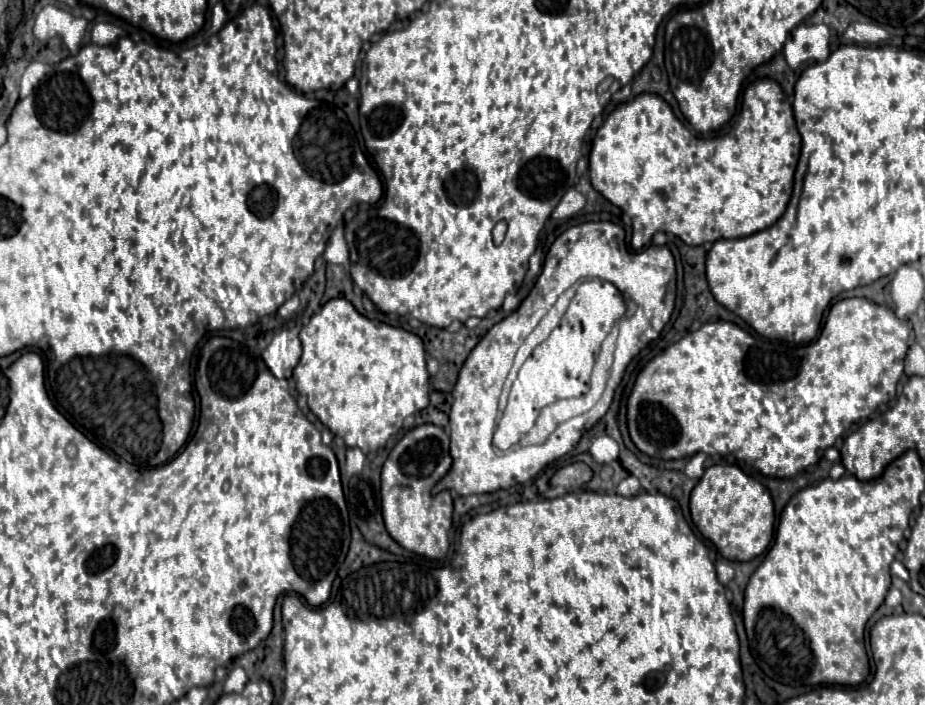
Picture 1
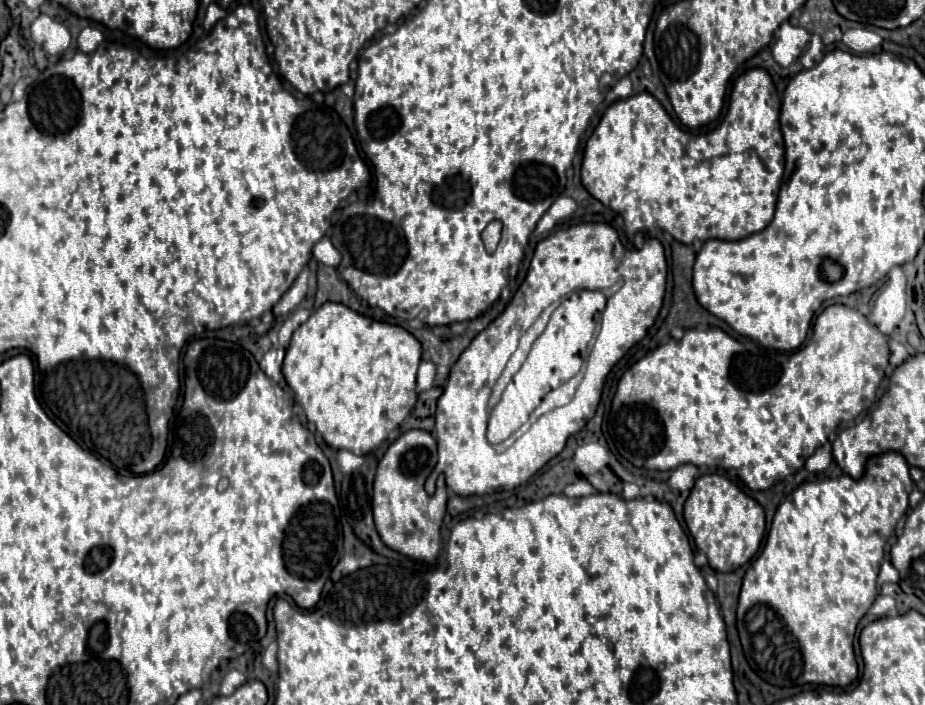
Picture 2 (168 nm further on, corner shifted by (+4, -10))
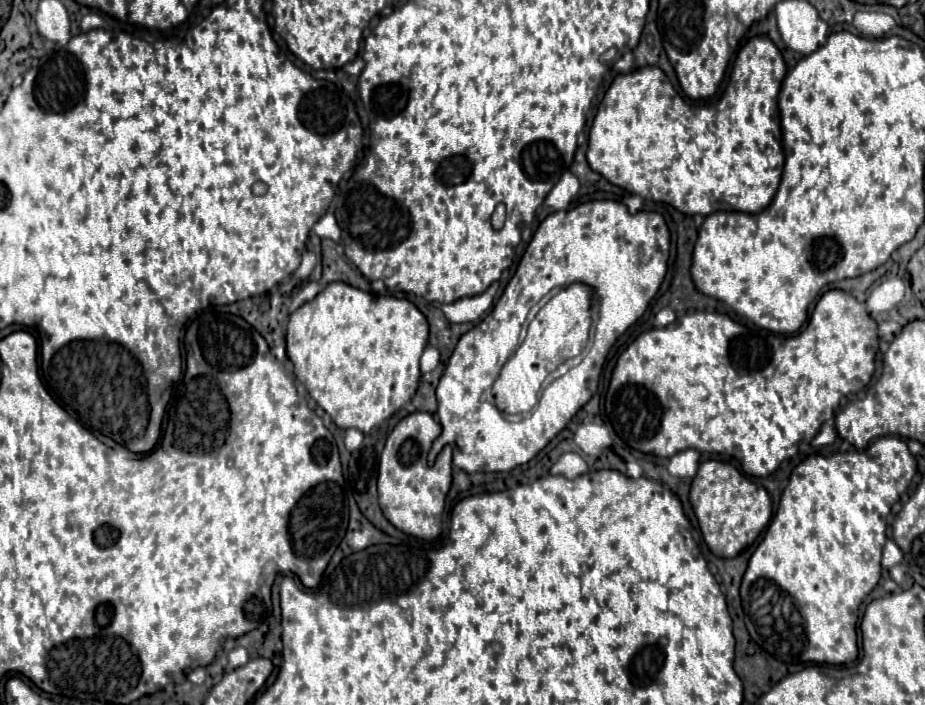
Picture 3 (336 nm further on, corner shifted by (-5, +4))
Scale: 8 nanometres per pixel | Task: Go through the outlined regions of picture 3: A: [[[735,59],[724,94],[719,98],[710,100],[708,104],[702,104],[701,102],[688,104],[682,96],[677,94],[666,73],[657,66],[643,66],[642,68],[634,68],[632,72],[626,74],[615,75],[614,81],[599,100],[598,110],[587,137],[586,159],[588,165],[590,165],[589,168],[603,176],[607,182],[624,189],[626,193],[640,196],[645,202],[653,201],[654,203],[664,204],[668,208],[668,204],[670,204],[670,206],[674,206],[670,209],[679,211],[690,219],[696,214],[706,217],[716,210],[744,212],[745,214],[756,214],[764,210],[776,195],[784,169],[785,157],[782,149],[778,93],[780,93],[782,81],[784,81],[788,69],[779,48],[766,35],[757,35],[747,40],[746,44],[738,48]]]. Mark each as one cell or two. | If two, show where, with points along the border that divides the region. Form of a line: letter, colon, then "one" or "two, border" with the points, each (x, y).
A: one

